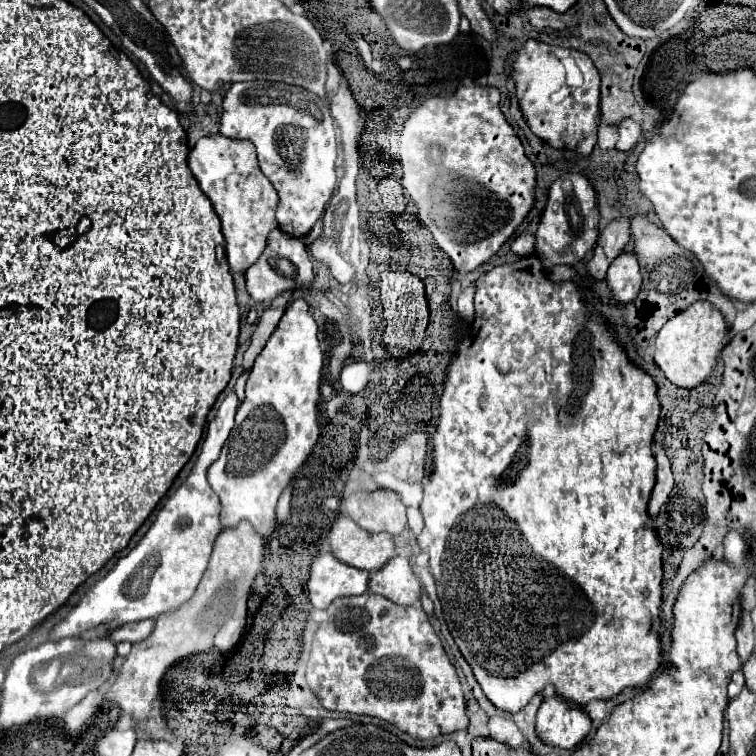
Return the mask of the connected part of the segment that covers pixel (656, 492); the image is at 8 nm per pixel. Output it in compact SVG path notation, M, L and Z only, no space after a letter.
M654 447L654 457L658 461L658 469L656 469L656 485L652 489L650 501L648 501L648 515L652 519L656 519L656 513L660 509L660 505L664 505L674 489L674 475L672 475L672 467L670 467L670 459L666 457L662 447Z

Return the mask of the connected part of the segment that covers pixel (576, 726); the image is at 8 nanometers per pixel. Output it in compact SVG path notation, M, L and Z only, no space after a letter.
M560 695L546 697L536 715L538 735L556 747L576 747L588 735L592 719L582 707L576 707Z

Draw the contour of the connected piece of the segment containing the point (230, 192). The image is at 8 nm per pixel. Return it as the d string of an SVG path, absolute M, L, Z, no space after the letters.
M220 133L202 137L190 151L188 163L192 175L198 179L200 189L212 201L222 221L228 265L234 273L244 275L248 267L252 267L252 263L260 259L270 231L278 227L278 193L274 191L272 183L262 175L256 161L254 145L250 141L226 139Z

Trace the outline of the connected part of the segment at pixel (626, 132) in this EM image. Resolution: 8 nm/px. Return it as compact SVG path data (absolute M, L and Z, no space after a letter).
M622 119L620 125L618 125L618 133L620 133L620 139L616 143L616 149L620 151L628 151L636 145L638 137L640 137L640 125L634 121L634 119Z

